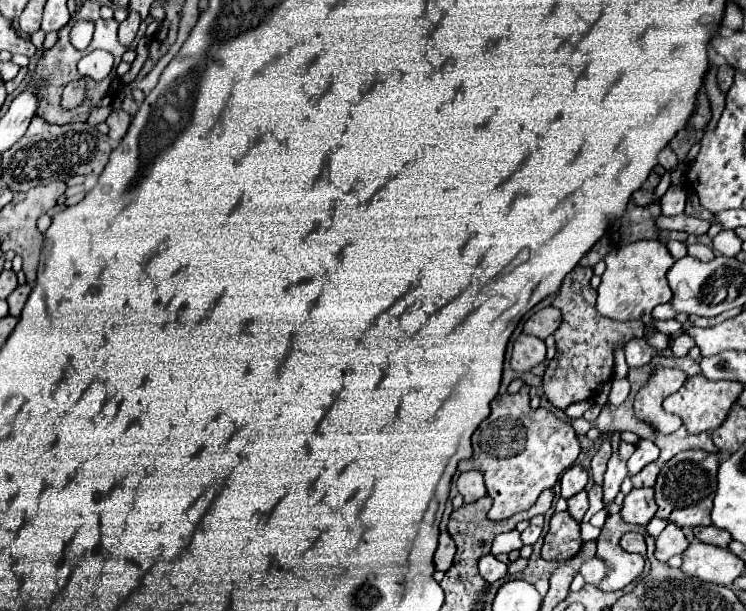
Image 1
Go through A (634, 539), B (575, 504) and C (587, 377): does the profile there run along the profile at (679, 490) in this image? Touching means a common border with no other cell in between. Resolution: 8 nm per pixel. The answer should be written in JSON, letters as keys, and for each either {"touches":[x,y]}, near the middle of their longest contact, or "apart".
{"A":"apart","B":"apart","C":"apart"}

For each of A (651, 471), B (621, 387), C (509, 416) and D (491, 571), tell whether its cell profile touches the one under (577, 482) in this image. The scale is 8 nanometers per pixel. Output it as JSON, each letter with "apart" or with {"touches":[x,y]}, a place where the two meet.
{"A":"apart","B":"apart","C":{"touches":[564,471]},"D":"apart"}

